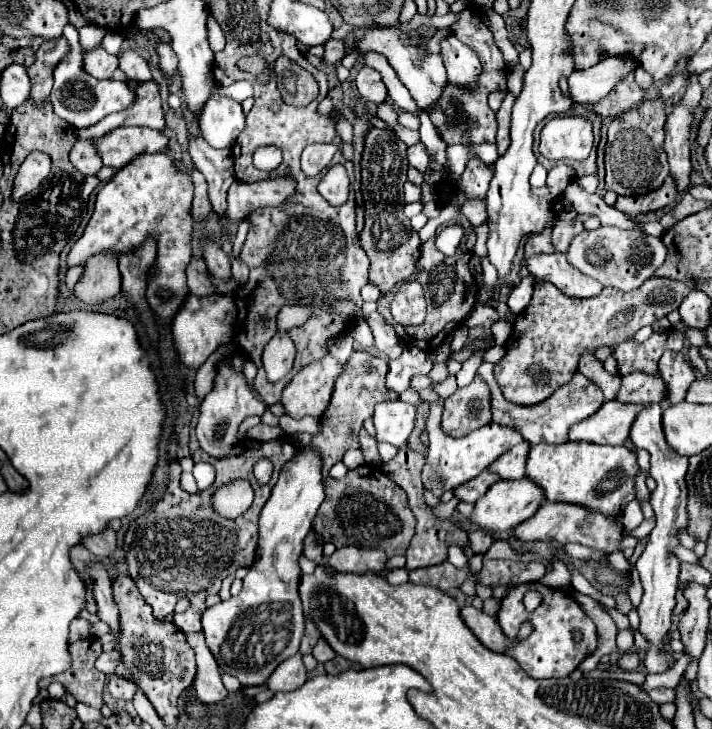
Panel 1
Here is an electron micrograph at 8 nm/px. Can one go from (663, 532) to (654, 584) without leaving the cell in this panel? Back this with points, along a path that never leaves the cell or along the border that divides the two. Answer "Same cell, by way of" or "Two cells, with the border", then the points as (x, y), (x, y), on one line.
Same cell, by way of (659, 559)

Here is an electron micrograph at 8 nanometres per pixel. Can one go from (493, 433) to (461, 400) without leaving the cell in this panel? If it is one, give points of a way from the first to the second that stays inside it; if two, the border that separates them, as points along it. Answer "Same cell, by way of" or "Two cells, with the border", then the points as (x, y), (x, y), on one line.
Two cells, with the border (443, 406), (441, 428), (445, 434), (453, 438), (466, 436), (475, 430), (481, 429), (481, 426), (490, 424), (492, 421)

